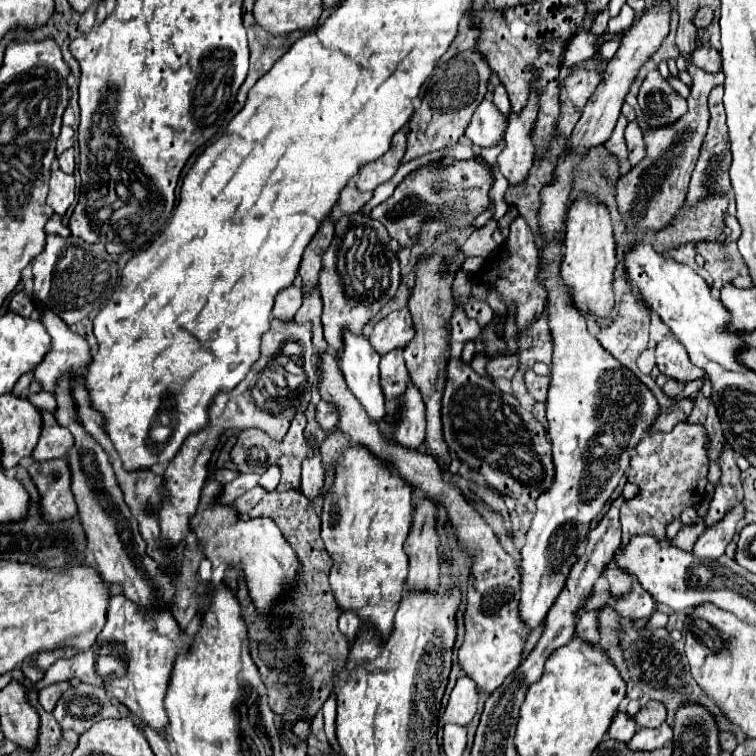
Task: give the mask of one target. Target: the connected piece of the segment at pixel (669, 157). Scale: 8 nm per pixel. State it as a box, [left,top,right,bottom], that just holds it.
[616,64,725,230]

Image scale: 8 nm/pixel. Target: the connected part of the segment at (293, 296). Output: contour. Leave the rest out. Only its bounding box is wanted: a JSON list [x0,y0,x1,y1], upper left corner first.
[272,284,302,322]

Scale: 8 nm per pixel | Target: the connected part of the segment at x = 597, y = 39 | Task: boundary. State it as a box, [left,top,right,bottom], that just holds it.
[562,30,620,66]

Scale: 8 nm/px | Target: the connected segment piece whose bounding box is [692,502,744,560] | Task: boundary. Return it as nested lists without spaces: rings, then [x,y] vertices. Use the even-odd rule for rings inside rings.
[[[738,502],[732,510],[728,510],[728,516],[724,516],[718,524],[706,528],[706,532],[694,544],[692,554],[700,556],[700,558],[706,558],[706,560],[714,560],[714,558],[722,556],[728,542],[736,534],[738,520],[742,520],[742,518],[744,518],[744,504]]]

